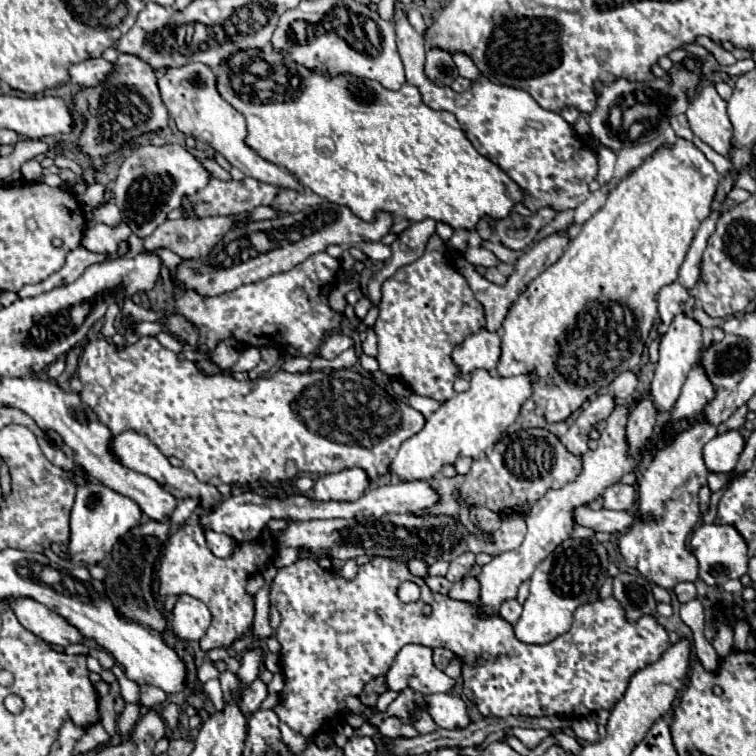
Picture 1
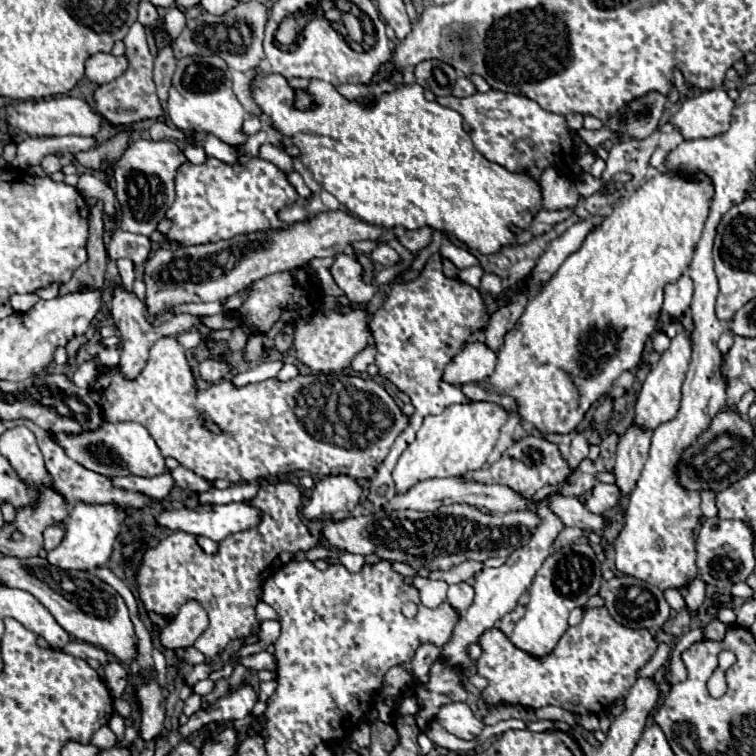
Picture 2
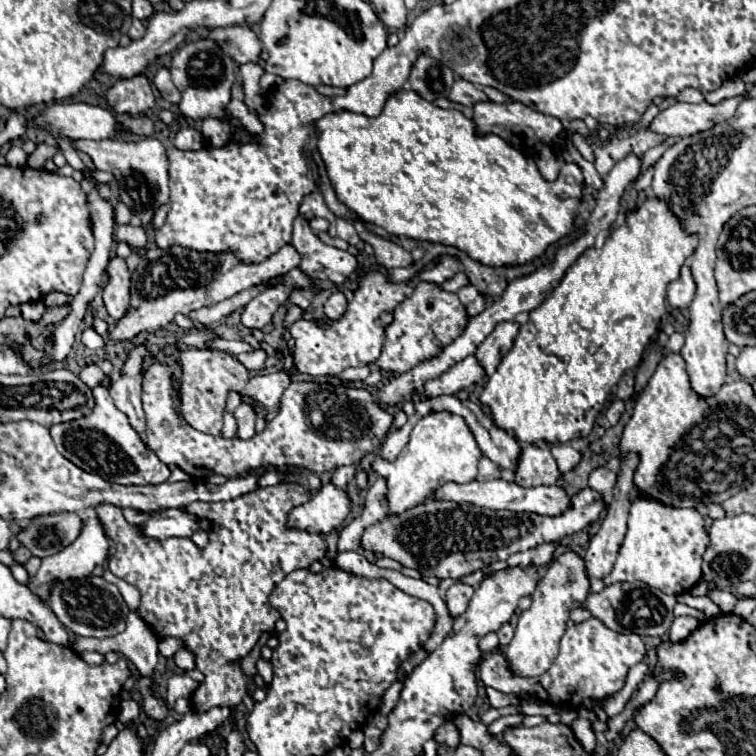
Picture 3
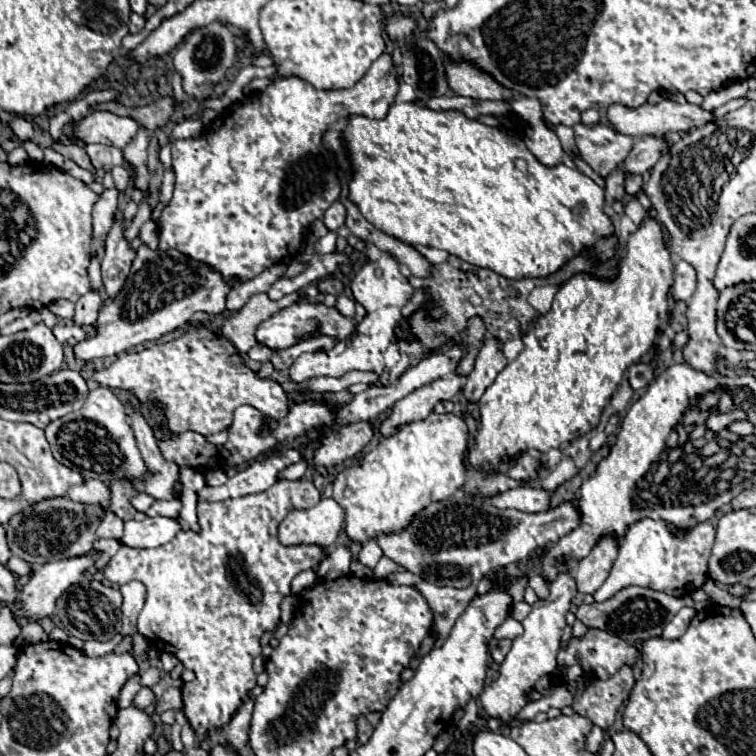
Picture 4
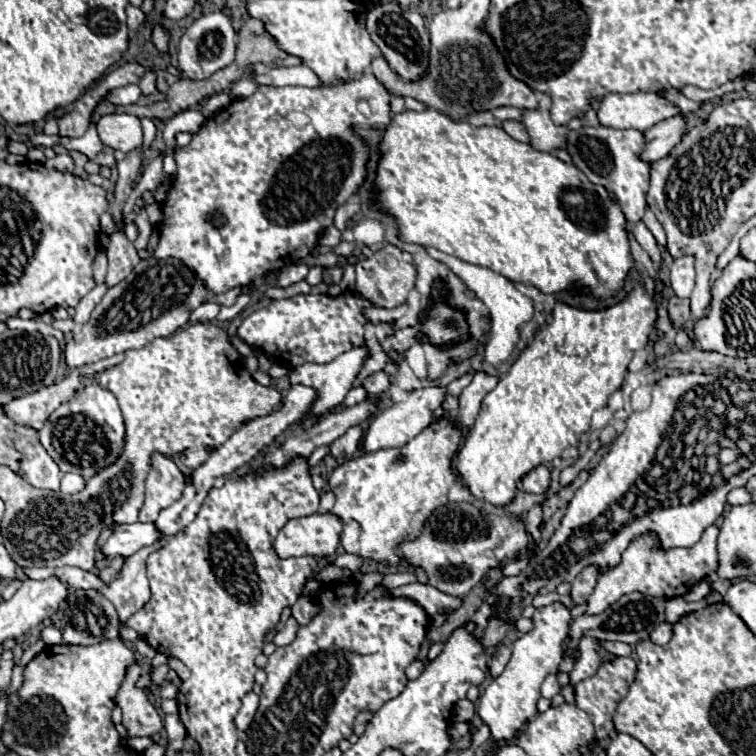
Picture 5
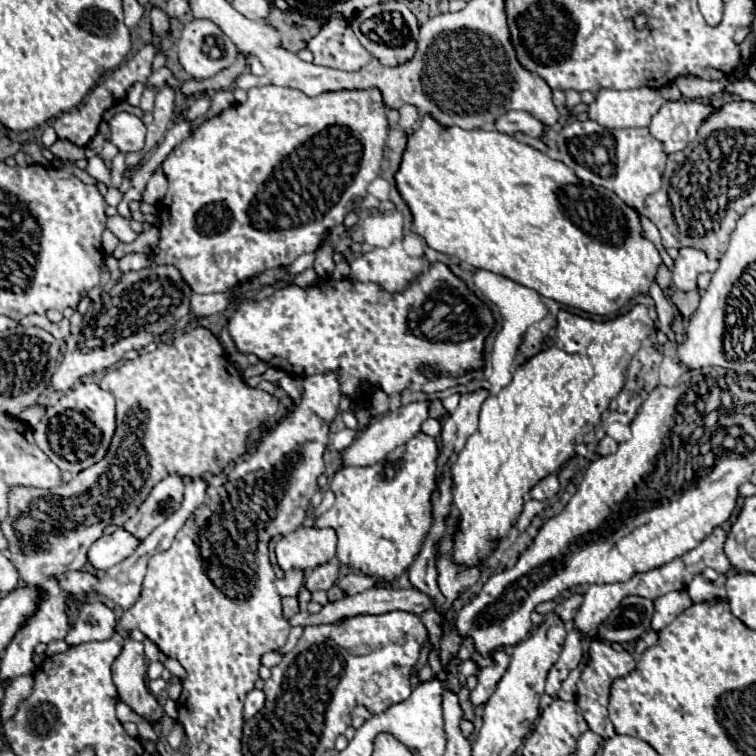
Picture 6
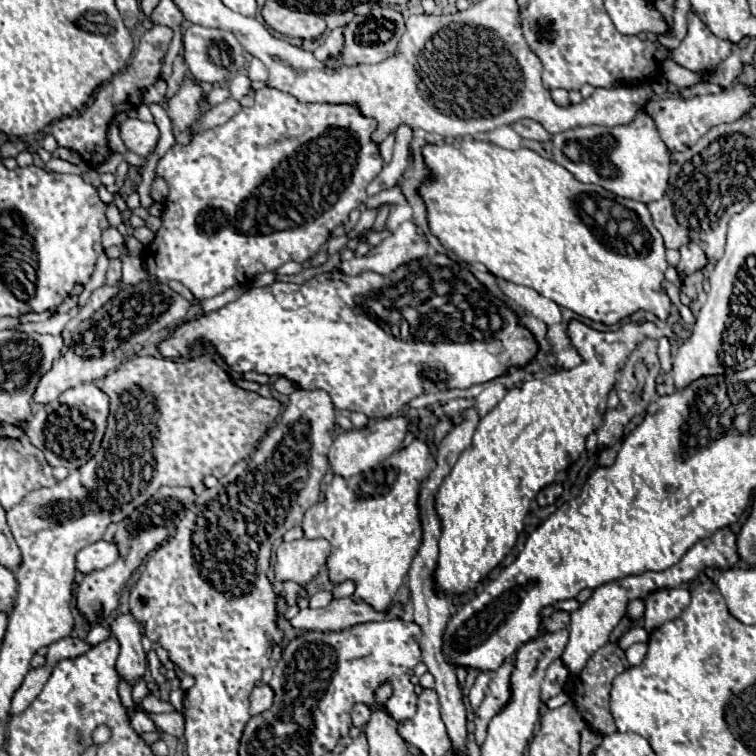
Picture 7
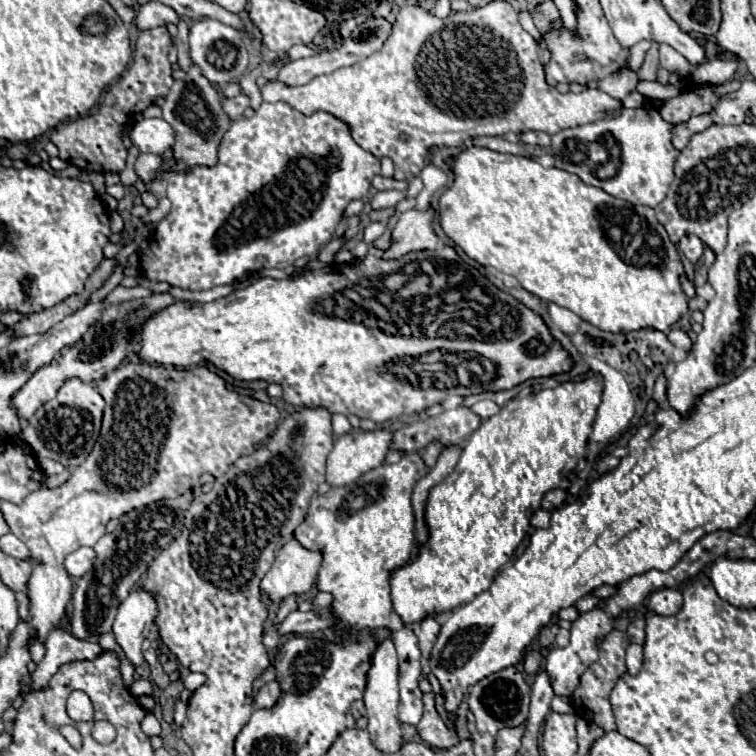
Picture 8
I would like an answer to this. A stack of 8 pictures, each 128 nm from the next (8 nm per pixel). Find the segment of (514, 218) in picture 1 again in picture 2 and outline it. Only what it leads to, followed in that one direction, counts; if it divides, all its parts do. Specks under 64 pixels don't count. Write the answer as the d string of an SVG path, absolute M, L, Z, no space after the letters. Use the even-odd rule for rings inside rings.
M548 166L540 176L542 196L544 196L544 208L546 210L562 210L576 206L580 200L580 194L576 192L574 184L568 182L566 176L560 176L552 166Z

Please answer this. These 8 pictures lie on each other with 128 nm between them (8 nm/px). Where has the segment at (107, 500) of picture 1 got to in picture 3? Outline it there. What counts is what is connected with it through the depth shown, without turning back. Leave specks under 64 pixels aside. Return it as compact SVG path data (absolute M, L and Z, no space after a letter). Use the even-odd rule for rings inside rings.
M88 518L84 522L84 528L82 528L82 532L80 532L80 536L76 538L74 544L70 544L68 548L60 550L54 556L48 556L48 558L42 560L42 566L36 572L36 576L30 578L28 588L40 600L46 602L48 596L50 596L50 590L52 590L52 586L56 582L64 582L64 580L70 580L70 578L84 578L84 576L88 576L94 570L94 566L98 566L98 564L102 564L106 560L106 556L108 556L108 538L104 534L104 528L102 528L102 524L96 518Z

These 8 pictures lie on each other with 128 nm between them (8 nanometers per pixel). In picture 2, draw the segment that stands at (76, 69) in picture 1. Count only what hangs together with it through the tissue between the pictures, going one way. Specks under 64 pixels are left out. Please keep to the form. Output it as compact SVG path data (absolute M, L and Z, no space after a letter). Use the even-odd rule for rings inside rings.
M100 52L86 60L86 78L96 84L108 84L114 78L122 76L126 68L128 68L126 56L112 56L112 54Z

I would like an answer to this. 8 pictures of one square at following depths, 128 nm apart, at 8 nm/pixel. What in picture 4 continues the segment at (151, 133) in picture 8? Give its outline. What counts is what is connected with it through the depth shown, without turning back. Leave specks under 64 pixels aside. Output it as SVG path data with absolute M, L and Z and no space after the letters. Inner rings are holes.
M90 112L86 118L74 124L74 136L88 144L108 144L124 148L138 132L138 124L132 118L116 116L112 112Z

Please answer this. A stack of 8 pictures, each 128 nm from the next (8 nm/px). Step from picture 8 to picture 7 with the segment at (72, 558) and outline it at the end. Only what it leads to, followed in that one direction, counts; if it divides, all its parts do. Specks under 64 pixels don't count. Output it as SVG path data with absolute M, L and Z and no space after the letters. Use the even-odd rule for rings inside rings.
M104 540L94 542L76 554L76 570L82 574L88 574L92 570L106 568L108 564L112 564L116 560L116 556L118 556L118 552L116 552L114 544L104 542Z

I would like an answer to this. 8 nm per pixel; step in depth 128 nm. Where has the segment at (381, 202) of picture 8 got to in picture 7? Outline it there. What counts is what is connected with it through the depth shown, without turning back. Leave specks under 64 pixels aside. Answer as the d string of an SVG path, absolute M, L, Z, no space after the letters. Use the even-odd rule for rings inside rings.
M368 208L368 210L364 210L362 216L360 216L360 220L358 220L358 224L354 226L354 230L348 233L348 237L350 239L356 238L360 235L360 232L372 228L372 224L374 224L374 220L376 220L376 214L378 214L378 208Z

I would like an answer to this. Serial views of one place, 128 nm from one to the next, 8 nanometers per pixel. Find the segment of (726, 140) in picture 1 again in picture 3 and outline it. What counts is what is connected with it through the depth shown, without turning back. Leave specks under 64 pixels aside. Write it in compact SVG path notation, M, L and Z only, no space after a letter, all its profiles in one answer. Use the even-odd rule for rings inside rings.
M745 94L728 98L716 106L708 102L700 102L700 104L676 102L666 110L662 110L646 130L662 136L692 136L696 132L712 128L718 122L732 118L744 96Z

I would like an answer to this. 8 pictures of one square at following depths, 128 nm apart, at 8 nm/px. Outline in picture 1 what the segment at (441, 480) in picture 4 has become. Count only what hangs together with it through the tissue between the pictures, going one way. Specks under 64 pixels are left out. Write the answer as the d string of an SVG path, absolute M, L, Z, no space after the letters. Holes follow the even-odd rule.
M474 372L472 374L472 380L470 380L470 388L462 394L454 394L452 400L446 400L424 424L424 428L414 434L412 438L408 438L398 454L394 456L392 460L392 472L402 480L402 482L410 482L410 480L432 480L436 474L442 472L442 466L446 464L456 464L458 458L480 458L488 448L492 448L500 434L518 418L518 412L520 412L520 406L524 400L528 400L532 394L532 388L530 388L530 376L512 376L512 378L498 378L498 376L492 376L490 372Z

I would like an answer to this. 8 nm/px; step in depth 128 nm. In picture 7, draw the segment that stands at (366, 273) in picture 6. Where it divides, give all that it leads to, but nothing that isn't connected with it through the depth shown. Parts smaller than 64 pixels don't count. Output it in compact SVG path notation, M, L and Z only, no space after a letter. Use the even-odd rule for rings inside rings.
M408 220L402 222L396 230L392 230L372 252L362 258L352 258L342 262L344 274L356 274L364 270L372 270L378 274L388 274L396 270L400 264L406 264L414 258L424 258L428 254L428 240L420 234L418 226Z

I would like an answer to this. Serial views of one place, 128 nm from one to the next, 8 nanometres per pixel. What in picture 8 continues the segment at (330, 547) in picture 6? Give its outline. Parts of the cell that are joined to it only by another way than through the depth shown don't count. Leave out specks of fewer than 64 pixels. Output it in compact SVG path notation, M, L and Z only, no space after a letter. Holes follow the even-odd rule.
M290 540L278 550L276 562L260 582L260 590L272 602L280 604L292 594L308 592L314 586L318 568L320 554L308 552L296 540Z

